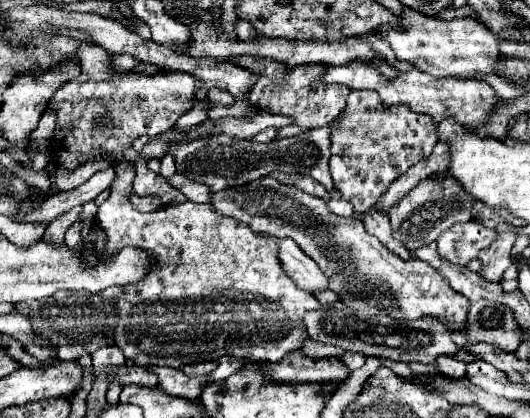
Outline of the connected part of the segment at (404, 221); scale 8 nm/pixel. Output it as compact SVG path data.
M446 170L424 178L416 188L412 188L388 210L388 218L394 238L400 240L410 252L414 252L424 244L436 242L438 236L452 224L468 222L472 218L472 206L474 196L470 196L470 192L464 192L464 186L458 184L458 180L454 180L454 176Z

